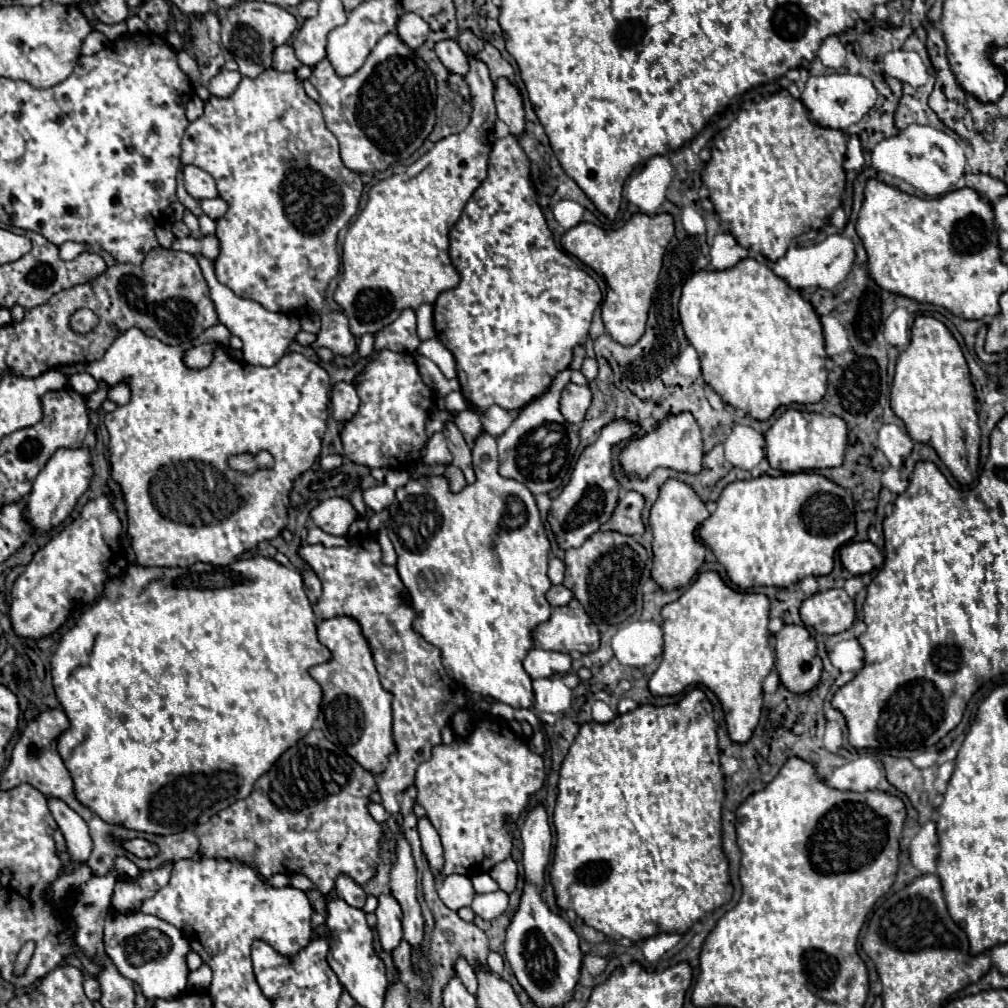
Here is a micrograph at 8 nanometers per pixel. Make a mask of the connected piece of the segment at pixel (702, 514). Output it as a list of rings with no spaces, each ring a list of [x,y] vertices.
[[[669,478],[659,492],[657,502],[651,508],[649,514],[649,526],[653,530],[653,580],[663,590],[675,590],[693,580],[693,576],[699,572],[703,560],[705,560],[705,544],[697,538],[697,528],[703,520],[709,518],[709,510],[705,502],[697,496],[697,492],[677,480]]]

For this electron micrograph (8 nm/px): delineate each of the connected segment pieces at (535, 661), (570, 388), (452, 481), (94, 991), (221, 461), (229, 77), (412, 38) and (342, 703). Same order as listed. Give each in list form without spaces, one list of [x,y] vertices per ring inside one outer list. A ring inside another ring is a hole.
[[[531,648],[523,660],[523,668],[533,680],[549,678],[555,674],[567,674],[571,668],[571,656],[563,652]]]
[[[569,382],[561,396],[561,412],[565,420],[569,420],[571,424],[579,424],[585,418],[585,412],[589,406],[591,406],[589,386],[577,386]]]
[[[445,464],[445,474],[443,474],[443,476],[447,478],[451,492],[461,492],[461,490],[467,486],[461,468],[457,468],[457,466],[453,466],[453,464]]]
[[[87,978],[87,980],[83,982],[83,986],[85,986],[85,994],[87,994],[89,1000],[99,1000],[99,998],[101,998],[99,982],[97,982],[95,978]]]
[[[217,324],[209,330],[205,330],[201,334],[201,340],[193,342],[195,344],[217,344],[217,350],[213,354],[213,360],[207,368],[195,370],[195,368],[187,368],[183,362],[185,352],[191,348],[191,344],[181,344],[181,346],[167,346],[157,338],[147,336],[145,332],[141,332],[139,328],[129,328],[127,332],[119,334],[115,338],[115,342],[109,346],[109,350],[105,352],[105,358],[101,362],[89,364],[89,374],[97,380],[103,380],[107,384],[119,384],[125,382],[131,390],[131,400],[125,406],[119,406],[111,416],[105,416],[105,426],[109,430],[109,460],[111,460],[111,478],[119,484],[121,492],[123,492],[123,500],[125,500],[125,512],[127,512],[127,534],[131,538],[131,548],[135,552],[135,564],[143,566],[143,568],[151,568],[151,566],[167,566],[167,568],[189,568],[197,562],[203,564],[211,564],[211,566],[227,566],[231,564],[239,554],[243,554],[245,550],[257,546],[259,542],[265,540],[273,540],[281,534],[281,530],[287,526],[287,504],[289,504],[289,492],[293,486],[293,480],[303,474],[305,470],[309,470],[315,462],[315,458],[321,452],[321,440],[323,434],[327,430],[327,418],[329,418],[329,374],[317,364],[307,360],[303,354],[291,352],[285,354],[275,366],[265,368],[265,366],[253,366],[247,364],[243,360],[235,360],[229,354],[229,330],[223,324]],[[261,450],[271,452],[271,456],[275,458],[273,468],[259,468],[255,470],[251,476],[245,472],[237,472],[229,466],[229,458],[233,454],[259,454]]]
[[[221,70],[209,84],[209,92],[217,98],[229,98],[237,86],[241,82],[241,74],[239,72],[229,72],[229,70]]]
[[[407,12],[407,14],[399,20],[399,24],[397,24],[397,34],[399,34],[399,38],[401,38],[409,48],[417,50],[419,46],[425,44],[427,36],[429,36],[429,26],[427,26],[427,22],[425,22],[421,16],[417,16],[417,14],[413,14],[413,12]]]
[[[345,616],[321,620],[317,626],[317,636],[319,642],[327,646],[333,654],[331,662],[313,666],[309,670],[309,674],[323,688],[323,704],[317,726],[323,730],[327,740],[343,748],[367,772],[379,774],[385,770],[389,758],[395,754],[397,748],[393,738],[393,694],[381,686],[371,648],[361,636],[361,628],[357,628],[355,620],[349,620]]]

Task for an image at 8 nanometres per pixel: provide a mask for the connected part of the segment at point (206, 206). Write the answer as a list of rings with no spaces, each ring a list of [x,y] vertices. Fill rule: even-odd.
[[[213,198],[213,200],[201,200],[201,210],[213,218],[219,220],[223,216],[223,200],[221,198]]]

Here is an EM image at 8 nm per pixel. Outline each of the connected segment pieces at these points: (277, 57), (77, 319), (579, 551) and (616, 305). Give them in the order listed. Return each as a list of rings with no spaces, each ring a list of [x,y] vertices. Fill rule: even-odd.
[[[289,44],[279,46],[277,52],[273,54],[273,68],[275,68],[275,70],[295,72],[299,66],[301,66],[301,62],[299,62],[299,58],[295,56],[295,50],[293,50]]]
[[[81,308],[81,310],[77,310],[77,312],[71,314],[69,322],[71,322],[71,328],[73,328],[77,334],[87,334],[87,332],[91,332],[91,330],[99,324],[99,316],[93,314],[93,312],[87,310],[87,308]]]
[[[595,532],[581,548],[569,548],[565,552],[567,572],[565,572],[563,586],[573,592],[573,596],[583,604],[583,608],[597,624],[619,624],[625,622],[635,612],[635,592],[647,562],[649,562],[647,550],[635,538],[619,532]]]
[[[663,212],[657,216],[635,214],[623,228],[611,232],[599,230],[595,224],[589,222],[581,222],[575,228],[567,230],[561,238],[563,250],[577,256],[583,264],[587,264],[599,276],[605,278],[607,292],[601,306],[603,324],[607,332],[613,336],[613,340],[623,346],[635,344],[645,332],[647,312],[651,306],[653,292],[657,288],[663,254],[673,234],[673,216]]]

